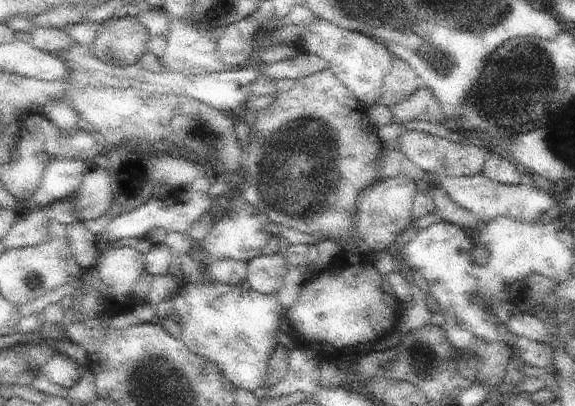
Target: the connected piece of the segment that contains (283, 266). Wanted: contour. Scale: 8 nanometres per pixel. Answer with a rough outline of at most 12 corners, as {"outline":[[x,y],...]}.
{"outline":[[281,251],[250,260],[253,291],[281,292],[287,260]]}

